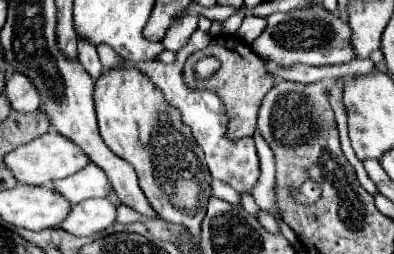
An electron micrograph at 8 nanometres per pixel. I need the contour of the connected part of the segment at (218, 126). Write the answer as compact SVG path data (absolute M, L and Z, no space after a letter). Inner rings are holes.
M197 29L191 35L189 43L181 51L177 51L177 61L173 65L165 65L161 61L151 61L151 63L137 63L137 67L143 73L147 73L149 79L155 83L155 87L159 87L165 93L167 101L181 111L183 123L191 127L197 145L205 151L205 161L207 161L207 167L209 167L213 179L219 179L219 181L231 185L239 193L253 193L253 187L261 173L253 137L243 137L237 141L229 139L227 137L229 117L227 117L227 111L223 109L223 101L219 99L219 95L209 89L191 89L183 79L183 65L185 65L187 57L193 55L195 51L205 49L209 43L211 43L211 35Z

